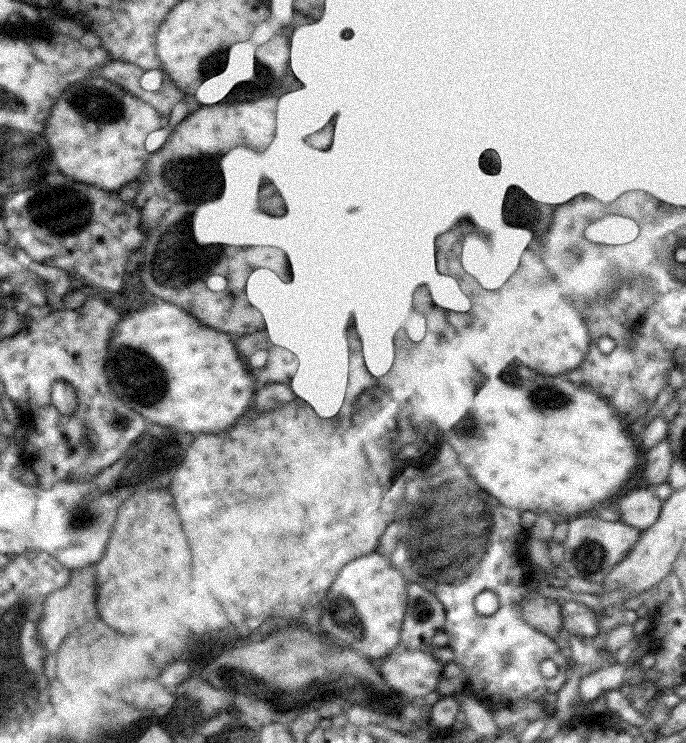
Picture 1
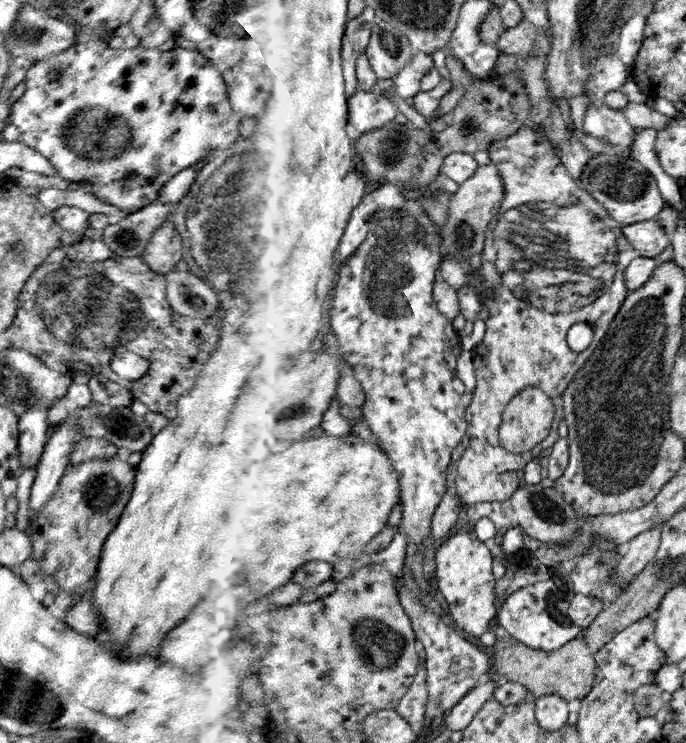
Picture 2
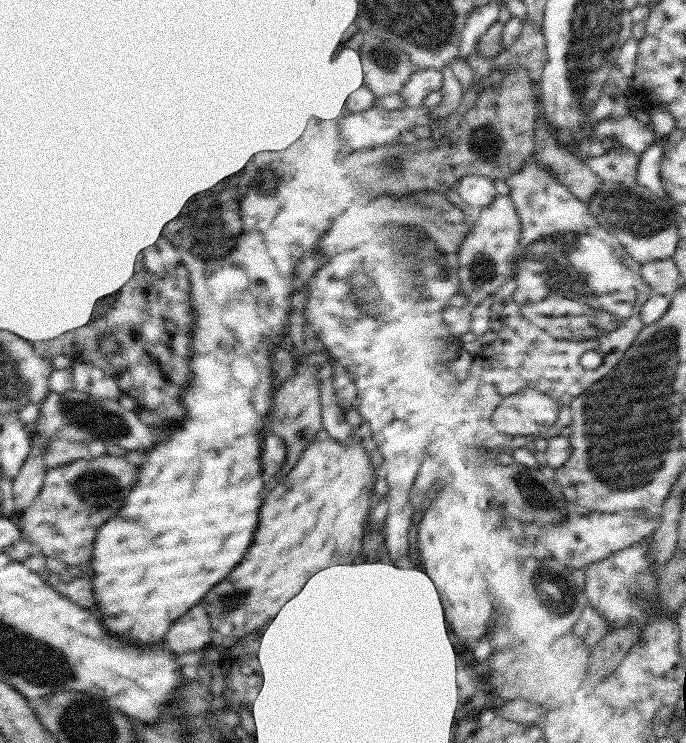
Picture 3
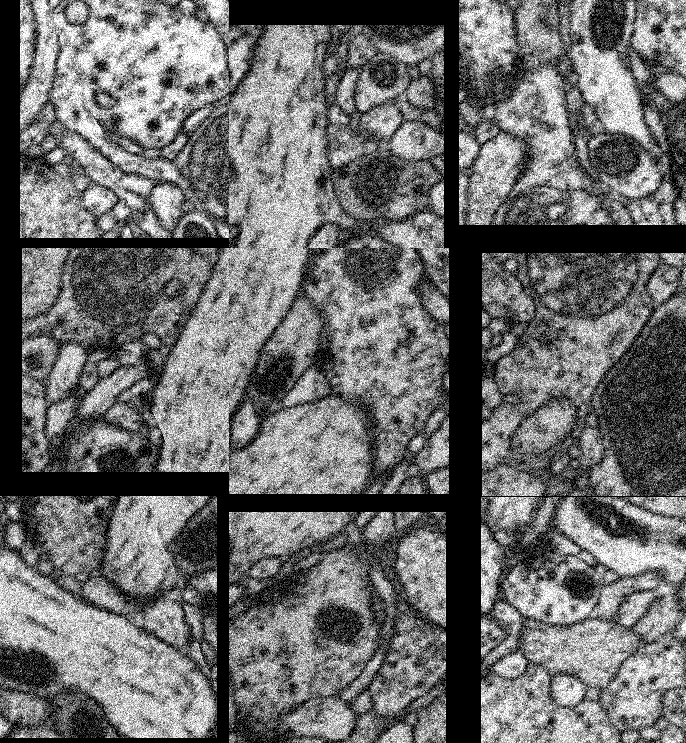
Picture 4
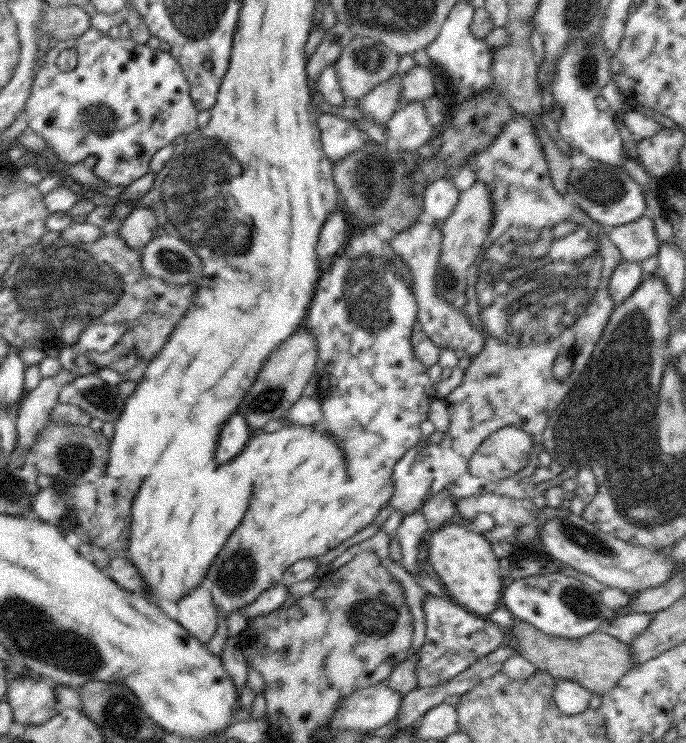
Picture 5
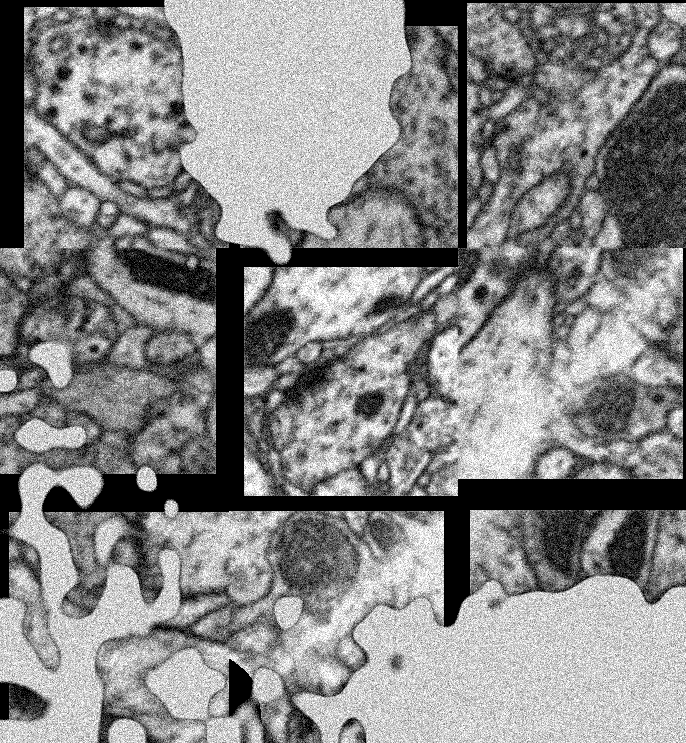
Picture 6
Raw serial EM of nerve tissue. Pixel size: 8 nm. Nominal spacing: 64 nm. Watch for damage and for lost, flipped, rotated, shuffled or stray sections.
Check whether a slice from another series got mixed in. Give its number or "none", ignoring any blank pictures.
1

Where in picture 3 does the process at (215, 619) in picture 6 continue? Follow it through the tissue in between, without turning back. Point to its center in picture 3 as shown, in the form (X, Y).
(191, 633)

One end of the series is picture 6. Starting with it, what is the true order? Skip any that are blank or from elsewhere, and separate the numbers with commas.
6, 4, 5, 2, 3

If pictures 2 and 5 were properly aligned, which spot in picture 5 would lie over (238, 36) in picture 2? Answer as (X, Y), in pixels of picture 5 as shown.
(196, 40)

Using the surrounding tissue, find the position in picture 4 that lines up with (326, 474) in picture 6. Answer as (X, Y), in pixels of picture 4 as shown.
(289, 698)

